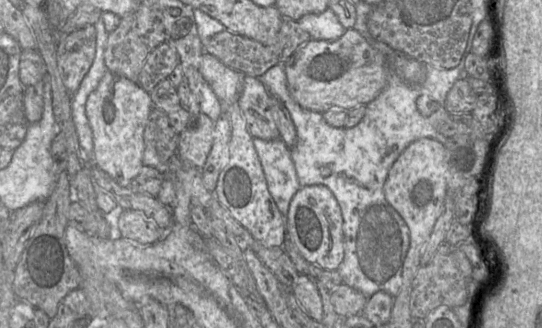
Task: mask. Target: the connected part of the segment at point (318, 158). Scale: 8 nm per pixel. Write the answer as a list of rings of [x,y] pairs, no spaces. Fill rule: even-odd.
[[[463,60],[452,69],[424,66],[425,81],[420,86],[411,86],[387,63],[385,88],[366,105],[365,116],[352,128],[332,127],[321,113],[303,109],[288,90],[284,64],[271,67],[259,78],[269,93],[285,105],[295,125],[297,142],[290,152],[301,187],[325,185],[340,205],[344,259],[337,271],[344,284],[360,291],[367,298],[378,291],[385,291],[395,297],[403,286],[403,268],[410,247],[410,232],[401,215],[385,197],[384,184],[391,166],[409,144],[420,138],[435,139],[445,147],[448,141],[438,131],[438,126],[450,115],[445,108],[446,97],[460,78]],[[420,95],[439,103],[439,108],[429,116],[421,115],[416,106]]]

